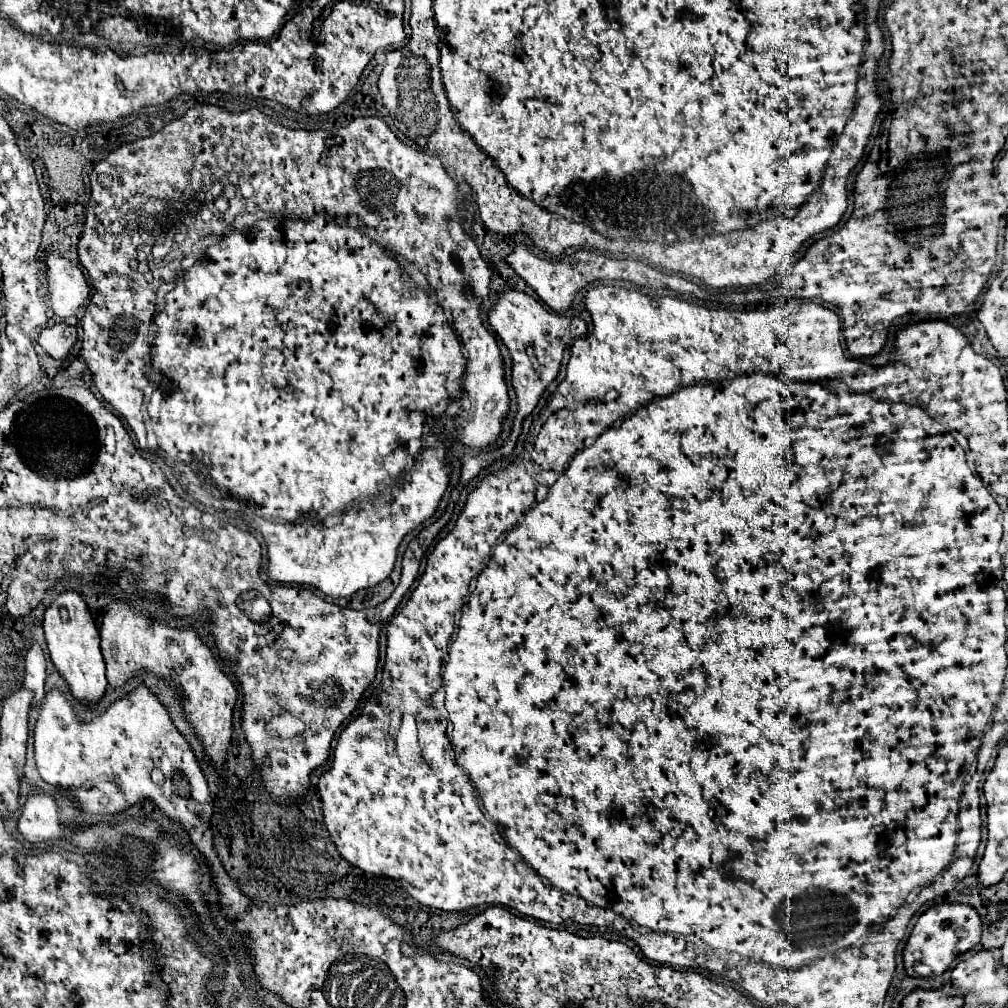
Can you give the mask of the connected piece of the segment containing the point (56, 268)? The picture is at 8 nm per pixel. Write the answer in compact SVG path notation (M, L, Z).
M64 257L50 259L46 281L50 293L50 307L62 319L74 317L78 307L90 295L90 287L82 269Z

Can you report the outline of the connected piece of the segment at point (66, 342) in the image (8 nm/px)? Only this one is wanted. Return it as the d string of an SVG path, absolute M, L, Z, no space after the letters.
M56 323L52 327L46 327L42 329L38 343L50 357L64 359L76 343L76 327L68 323Z

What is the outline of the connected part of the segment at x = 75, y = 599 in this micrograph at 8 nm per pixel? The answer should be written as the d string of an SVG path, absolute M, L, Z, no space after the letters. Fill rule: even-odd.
M66 589L62 591L44 611L44 635L46 635L46 643L48 643L48 651L50 657L56 665L56 669L60 671L60 675L66 679L66 683L70 685L70 691L76 699L80 701L88 701L94 703L98 701L106 687L106 667L104 667L104 659L100 653L100 633L98 627L94 625L94 619L88 611L88 605L84 603L82 595L74 589ZM62 609L68 611L68 621L62 619Z

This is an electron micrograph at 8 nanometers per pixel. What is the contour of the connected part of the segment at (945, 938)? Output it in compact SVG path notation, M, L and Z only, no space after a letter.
M964 903L932 905L928 911L920 915L908 939L908 945L904 951L906 973L912 977L942 975L950 967L950 963L956 959L956 955L972 949L980 941L980 933L982 933L980 915L976 913L974 907Z

